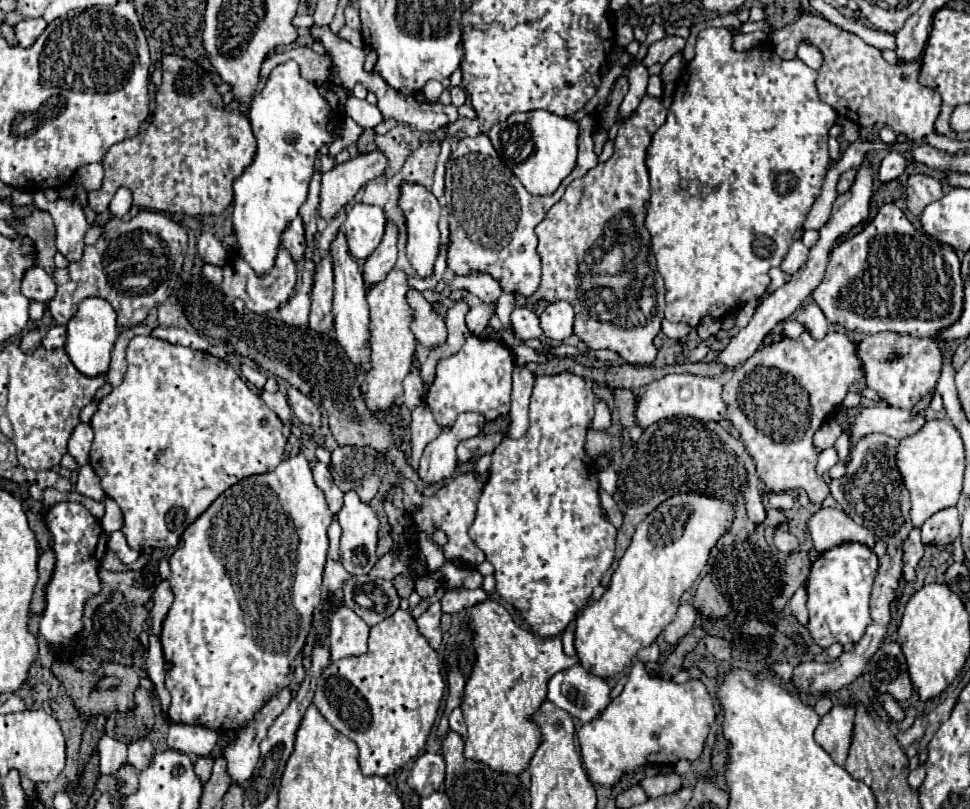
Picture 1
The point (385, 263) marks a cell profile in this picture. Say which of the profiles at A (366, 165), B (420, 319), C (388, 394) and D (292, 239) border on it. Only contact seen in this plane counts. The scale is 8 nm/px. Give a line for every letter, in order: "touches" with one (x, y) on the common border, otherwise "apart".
A: apart
B: apart
C: touches (381, 279)
D: apart

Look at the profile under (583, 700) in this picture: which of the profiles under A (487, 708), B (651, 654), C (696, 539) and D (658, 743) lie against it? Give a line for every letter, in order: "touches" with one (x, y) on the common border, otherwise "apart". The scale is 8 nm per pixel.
A: touches (555, 674)
B: apart
C: touches (593, 674)
D: touches (599, 713)

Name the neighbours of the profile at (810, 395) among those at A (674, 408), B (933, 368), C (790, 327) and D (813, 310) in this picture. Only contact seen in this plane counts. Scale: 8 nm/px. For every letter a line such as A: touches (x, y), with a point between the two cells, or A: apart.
A: touches (723, 399)
B: touches (862, 363)
C: touches (794, 336)
D: touches (814, 336)

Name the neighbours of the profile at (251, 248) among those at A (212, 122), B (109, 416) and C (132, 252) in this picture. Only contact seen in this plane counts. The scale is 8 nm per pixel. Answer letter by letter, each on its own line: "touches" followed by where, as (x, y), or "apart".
A: touches (253, 157)
B: apart
C: apart

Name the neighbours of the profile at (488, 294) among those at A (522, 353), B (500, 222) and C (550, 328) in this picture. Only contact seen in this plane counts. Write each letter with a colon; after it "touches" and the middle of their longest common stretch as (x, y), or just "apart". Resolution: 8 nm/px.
A: apart
B: touches (487, 274)
C: apart

